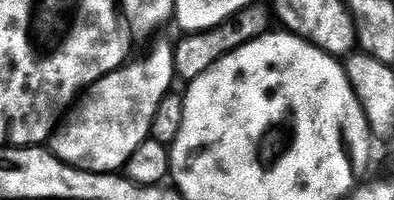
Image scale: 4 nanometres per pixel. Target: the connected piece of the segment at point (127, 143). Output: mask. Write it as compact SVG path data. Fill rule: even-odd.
M108 70L95 81L100 87L100 94L102 94L100 114L106 112L106 116L78 116L76 120L72 120L72 124L68 128L66 128L66 122L70 122L68 115L59 121L58 127L50 137L50 150L58 159L64 160L73 168L83 168L96 172L116 172L127 165L126 154L134 155L139 144L150 136L153 122L150 116L154 116L158 112L158 106L164 97L163 94L144 94L144 92L148 92L148 90L144 90L144 84L140 84L136 78L132 82L134 72L136 70L122 71L122 74L113 74L112 72L112 78L110 78L110 70Z

